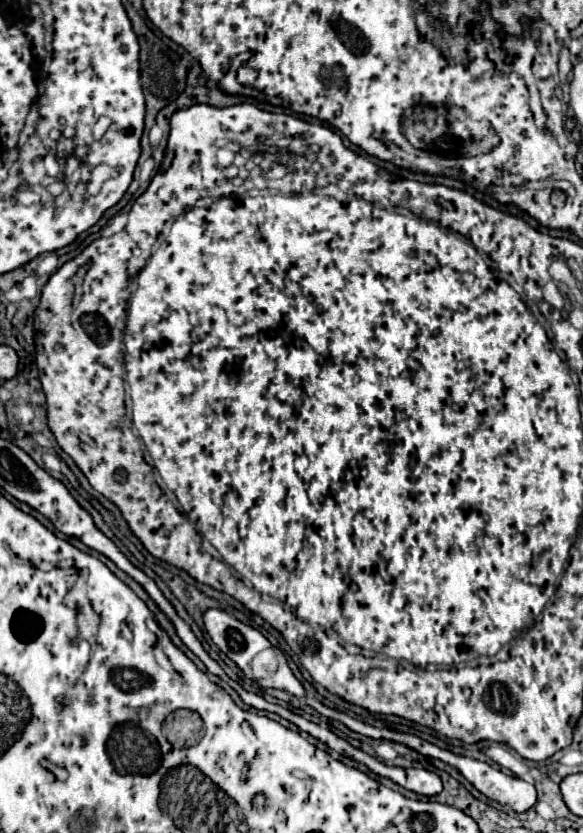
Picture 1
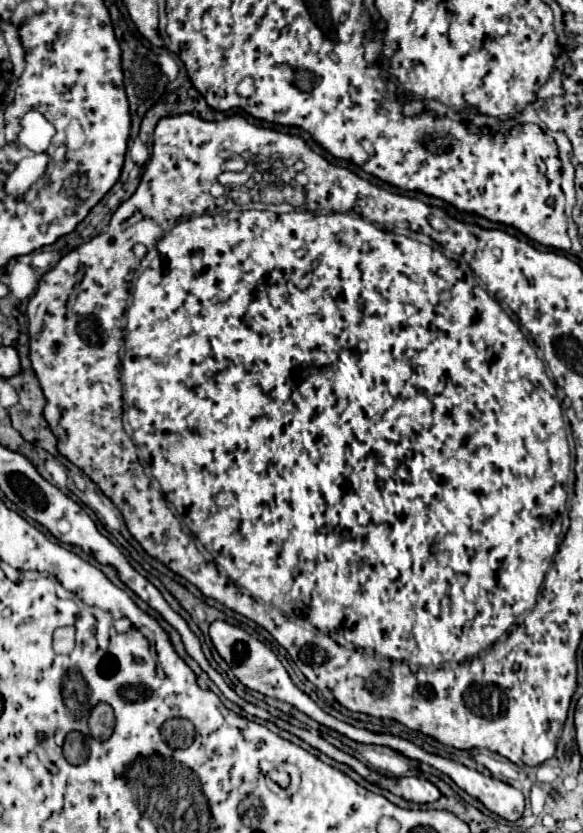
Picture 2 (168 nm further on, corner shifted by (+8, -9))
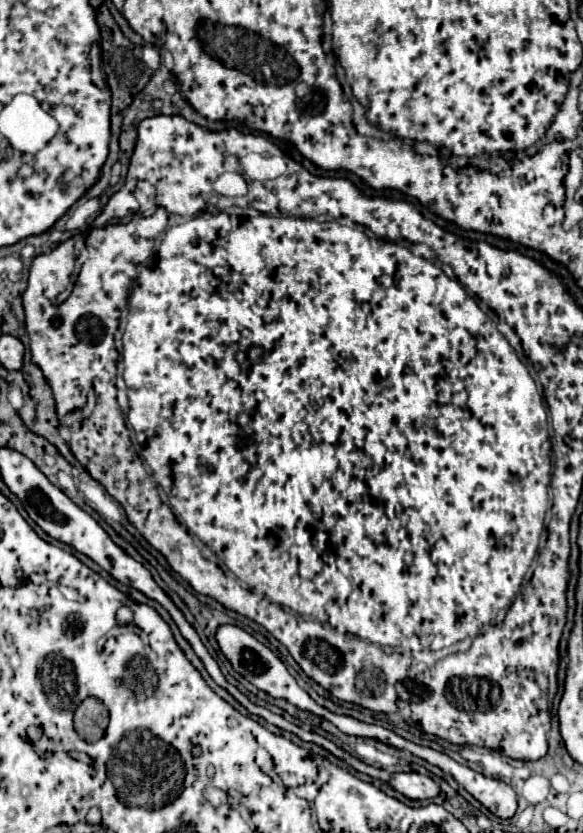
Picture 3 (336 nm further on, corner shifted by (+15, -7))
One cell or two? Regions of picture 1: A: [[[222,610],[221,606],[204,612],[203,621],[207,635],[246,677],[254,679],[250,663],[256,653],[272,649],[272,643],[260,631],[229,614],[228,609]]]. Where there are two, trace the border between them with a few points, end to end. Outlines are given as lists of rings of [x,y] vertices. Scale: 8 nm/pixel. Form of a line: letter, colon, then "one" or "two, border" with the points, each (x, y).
A: one

